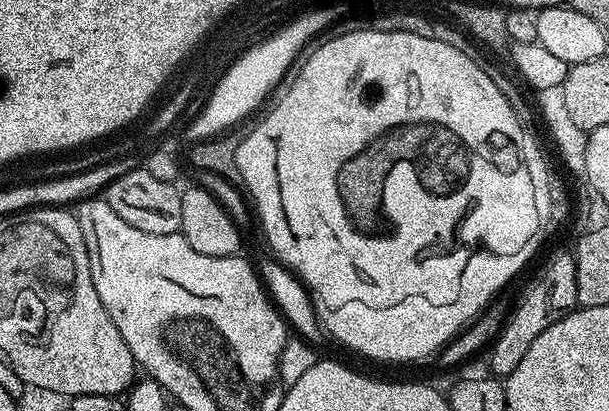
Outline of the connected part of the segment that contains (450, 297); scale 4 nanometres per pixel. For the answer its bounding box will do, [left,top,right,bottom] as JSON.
[237,31,538,365]

